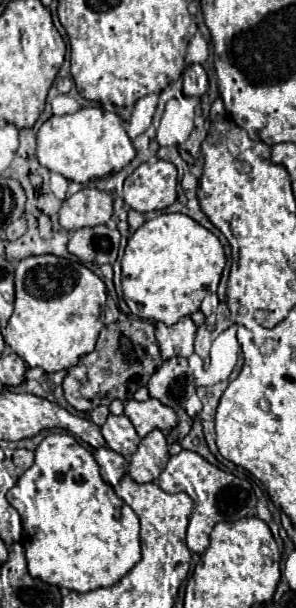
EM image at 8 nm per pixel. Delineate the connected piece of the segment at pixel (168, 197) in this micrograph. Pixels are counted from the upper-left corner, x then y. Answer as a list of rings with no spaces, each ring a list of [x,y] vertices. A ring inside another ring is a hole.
[[[148,160],[124,180],[124,202],[138,212],[164,210],[176,200],[176,166],[166,160]]]

